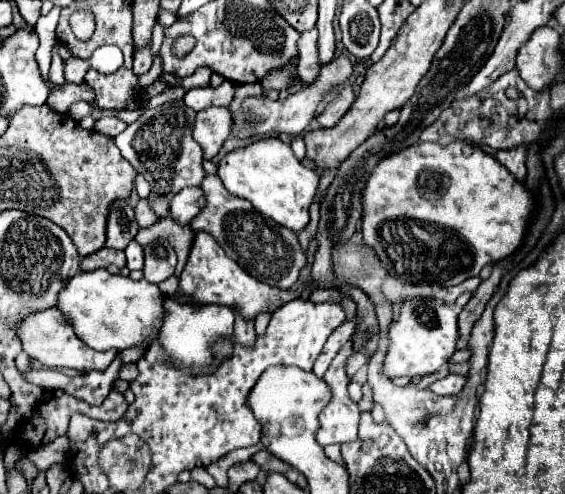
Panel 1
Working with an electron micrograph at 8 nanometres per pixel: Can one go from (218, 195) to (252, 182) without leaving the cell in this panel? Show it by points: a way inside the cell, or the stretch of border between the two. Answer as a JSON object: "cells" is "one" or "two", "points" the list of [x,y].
{"cells":"two","points":[[216,174],[229,193],[250,201],[254,208],[259,210],[259,213],[297,234]]}

